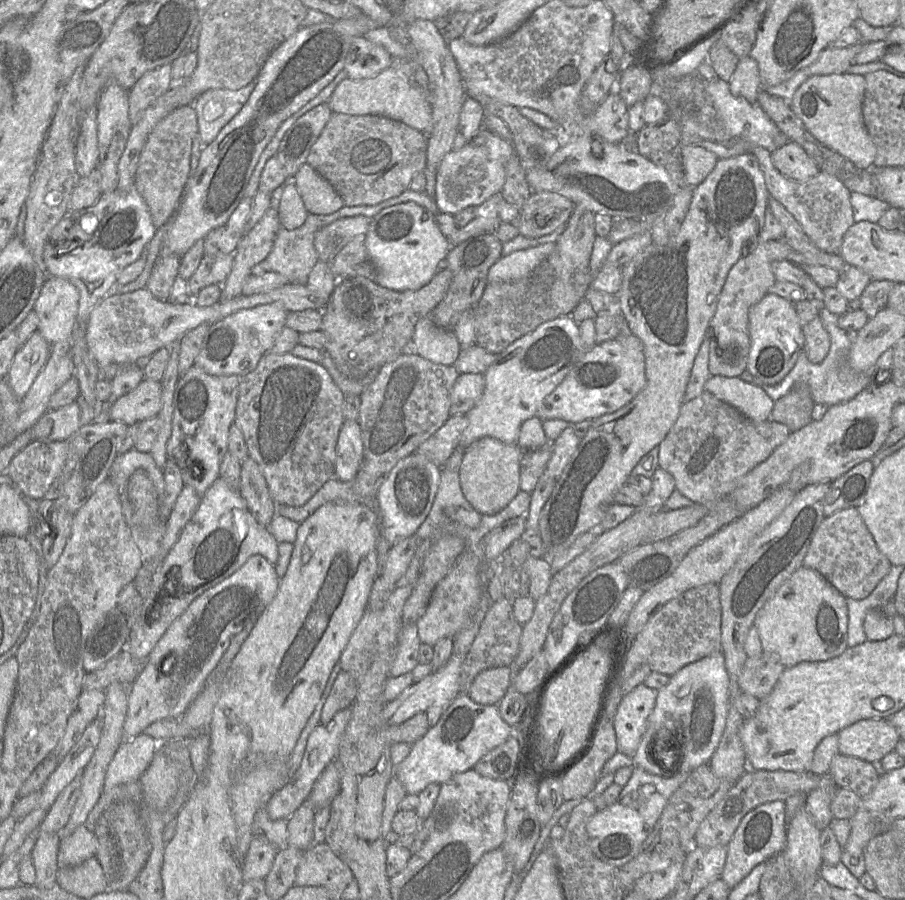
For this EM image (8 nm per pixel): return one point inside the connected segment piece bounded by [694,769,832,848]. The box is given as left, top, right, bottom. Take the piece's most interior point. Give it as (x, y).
(755, 787)

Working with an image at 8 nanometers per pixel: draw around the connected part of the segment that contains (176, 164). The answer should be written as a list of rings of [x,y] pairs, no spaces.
[[[193,102],[177,108],[160,120],[149,134],[141,152],[135,188],[147,203],[152,222],[158,229],[170,221],[178,208],[191,175],[191,154],[197,133],[198,118]]]

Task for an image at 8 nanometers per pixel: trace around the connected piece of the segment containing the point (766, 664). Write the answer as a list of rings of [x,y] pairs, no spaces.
[[[763,651],[758,658],[746,658],[738,677],[739,688],[759,700],[770,694],[785,669],[778,654]]]

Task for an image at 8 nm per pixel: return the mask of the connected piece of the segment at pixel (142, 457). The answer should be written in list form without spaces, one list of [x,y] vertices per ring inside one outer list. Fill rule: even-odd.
[[[132,449],[125,454],[118,455],[110,469],[109,479],[117,487],[119,495],[121,495],[124,491],[128,491],[130,476],[135,470],[140,468],[144,469],[151,479],[158,495],[160,507],[165,492],[164,473],[156,465],[150,452],[144,453]]]

